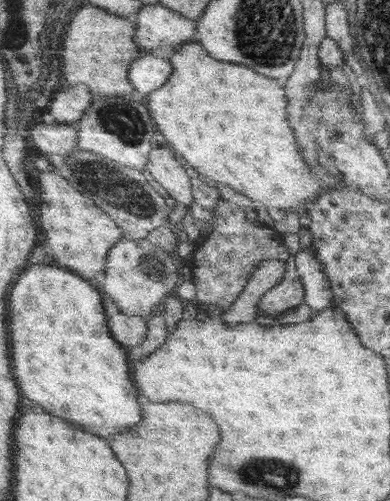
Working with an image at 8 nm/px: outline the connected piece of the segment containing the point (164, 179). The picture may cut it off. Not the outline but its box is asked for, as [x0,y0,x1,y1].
[147,147,195,207]

